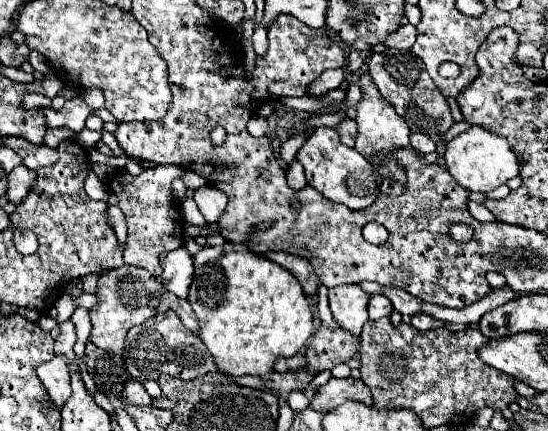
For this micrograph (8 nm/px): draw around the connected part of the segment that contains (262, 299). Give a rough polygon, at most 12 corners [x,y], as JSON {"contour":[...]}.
{"contour":[[226,242],[188,302],[222,372],[264,376],[312,334],[294,274]]}

